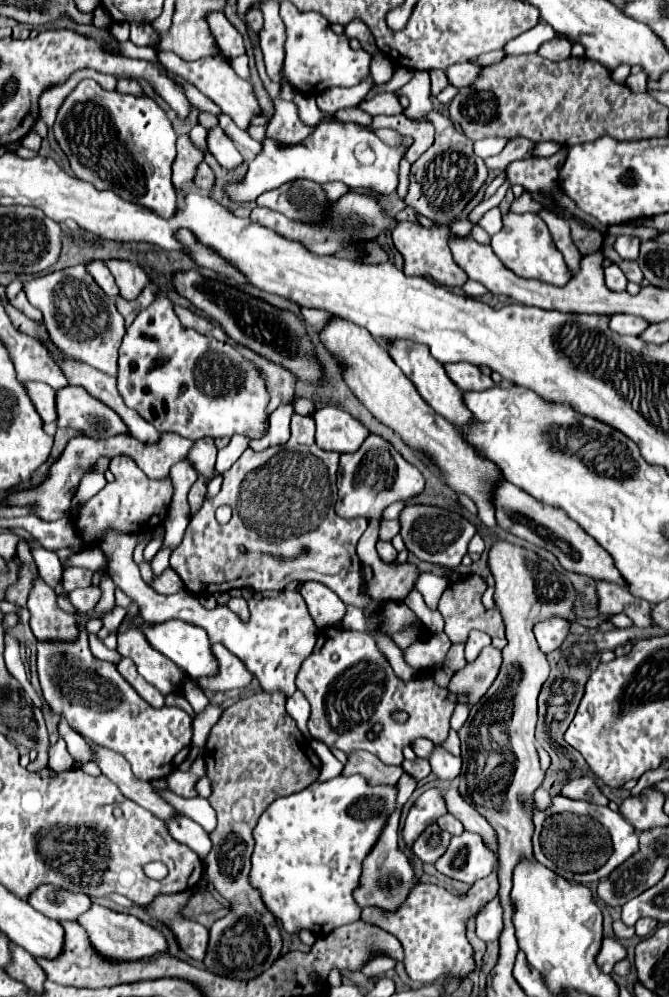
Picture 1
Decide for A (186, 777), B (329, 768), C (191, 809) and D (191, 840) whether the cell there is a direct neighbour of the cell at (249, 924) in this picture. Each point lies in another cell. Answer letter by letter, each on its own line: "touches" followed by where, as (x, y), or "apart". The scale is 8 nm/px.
A: touches (205, 765)
B: touches (318, 758)
C: touches (216, 816)
D: touches (210, 847)

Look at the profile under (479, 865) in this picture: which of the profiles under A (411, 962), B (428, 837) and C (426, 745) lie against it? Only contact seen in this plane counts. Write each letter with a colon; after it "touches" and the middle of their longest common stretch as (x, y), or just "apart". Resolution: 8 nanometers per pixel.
A: touches (484, 877)
B: touches (445, 850)
C: apart

